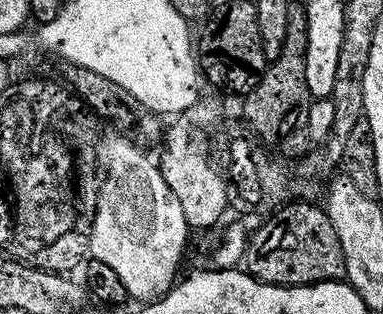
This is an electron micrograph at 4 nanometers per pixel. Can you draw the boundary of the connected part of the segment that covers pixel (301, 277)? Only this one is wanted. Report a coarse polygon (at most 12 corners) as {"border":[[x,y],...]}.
{"border":[[290,201],[245,244],[260,283],[344,276],[324,206]]}

